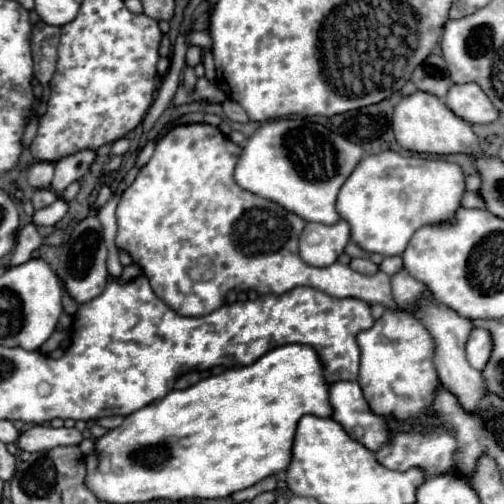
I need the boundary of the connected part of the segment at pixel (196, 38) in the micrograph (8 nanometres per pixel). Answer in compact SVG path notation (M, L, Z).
M207 30L203 32L191 32L189 38L187 38L189 44L195 44L195 46L201 46L203 50L211 50L211 36Z

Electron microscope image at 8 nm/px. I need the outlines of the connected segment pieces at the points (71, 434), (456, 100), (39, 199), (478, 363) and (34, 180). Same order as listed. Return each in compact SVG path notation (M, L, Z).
M33 426L25 430L17 444L25 452L41 452L51 450L59 446L79 446L83 440L83 434L77 428L53 428L53 426Z
M453 84L445 96L445 104L463 120L471 124L489 124L499 118L499 110L491 104L489 96L479 84Z
M37 190L33 194L33 206L35 206L35 210L51 206L55 200L57 200L57 194L53 190Z
M473 328L467 340L467 360L475 370L483 370L493 352L493 338L485 328Z
M33 162L27 170L27 184L31 188L49 188L53 180L53 164L51 162Z

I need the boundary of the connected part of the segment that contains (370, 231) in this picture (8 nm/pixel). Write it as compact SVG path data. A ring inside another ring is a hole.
M379 152L365 156L343 184L337 196L337 210L353 232L353 242L367 252L399 256L411 236L423 226L453 224L465 194L465 174L459 164L447 160L401 156Z

